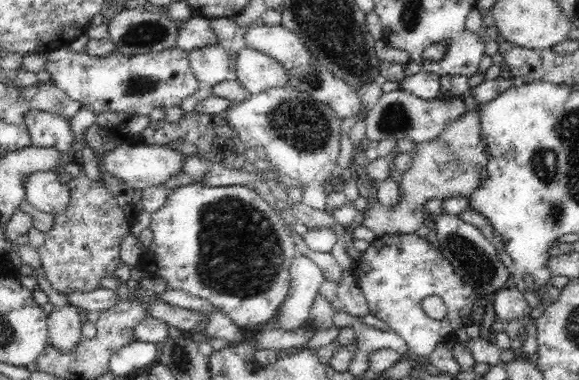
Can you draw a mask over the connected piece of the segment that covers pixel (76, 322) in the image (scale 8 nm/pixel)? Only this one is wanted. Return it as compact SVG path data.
M67 305L64 307L53 307L50 315L47 315L47 334L51 345L56 346L60 350L71 350L80 339L83 337L80 333L82 323L80 316L78 316L78 309L76 306Z

